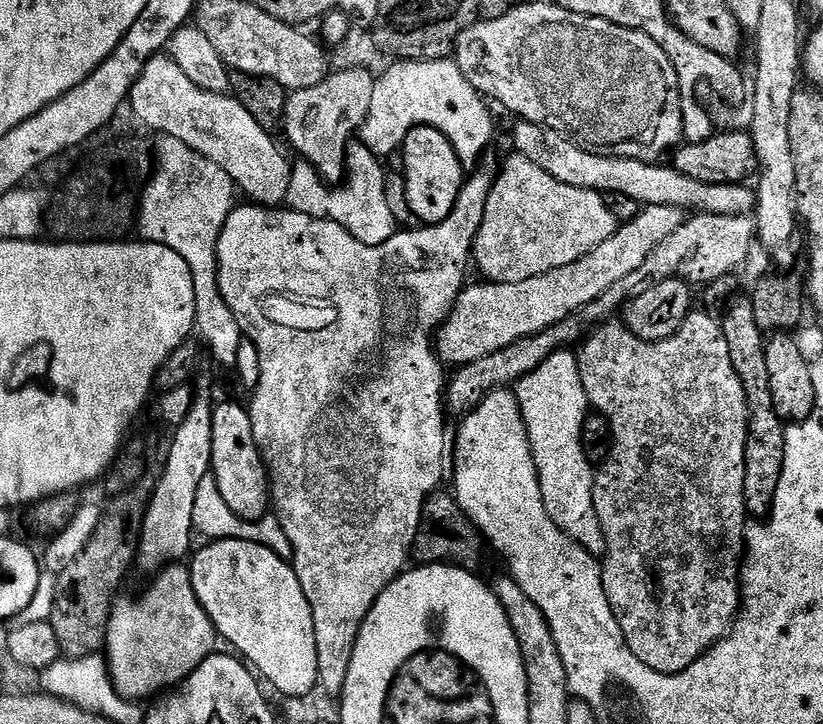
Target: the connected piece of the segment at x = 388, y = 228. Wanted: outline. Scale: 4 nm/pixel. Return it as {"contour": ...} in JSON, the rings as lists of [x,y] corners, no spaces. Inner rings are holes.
{"contour":[[[353,142],[348,145],[348,163],[342,183],[339,186],[329,186],[311,164],[293,163],[287,207],[291,211],[301,212],[319,220],[338,222],[338,226],[354,234],[358,242],[366,242],[366,246],[385,244],[391,236],[396,235],[398,225],[386,202],[386,168],[380,164],[383,164],[381,157],[375,156],[364,144]]]}

